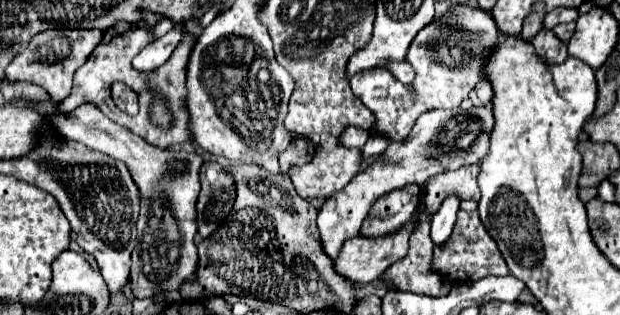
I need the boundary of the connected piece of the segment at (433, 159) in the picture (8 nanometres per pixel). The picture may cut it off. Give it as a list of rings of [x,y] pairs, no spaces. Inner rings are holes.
[[[485,105],[471,107],[469,111],[463,111],[463,109],[431,109],[431,111],[423,113],[417,119],[415,127],[411,129],[411,133],[409,133],[409,137],[405,141],[393,141],[393,143],[389,143],[389,147],[385,149],[385,153],[379,155],[371,165],[367,165],[365,171],[357,173],[337,193],[325,197],[325,203],[319,209],[319,217],[317,217],[317,227],[321,231],[321,243],[325,247],[325,253],[331,259],[337,259],[339,257],[339,251],[341,251],[343,243],[347,239],[353,239],[353,237],[359,235],[359,229],[361,229],[363,219],[369,215],[371,205],[381,195],[385,195],[389,191],[395,191],[395,189],[401,189],[405,185],[423,185],[429,177],[433,177],[433,175],[437,175],[441,171],[455,171],[457,167],[479,163],[487,155],[487,151],[489,151],[489,135],[491,135],[491,129],[493,129],[493,111],[489,107],[485,107]]]

